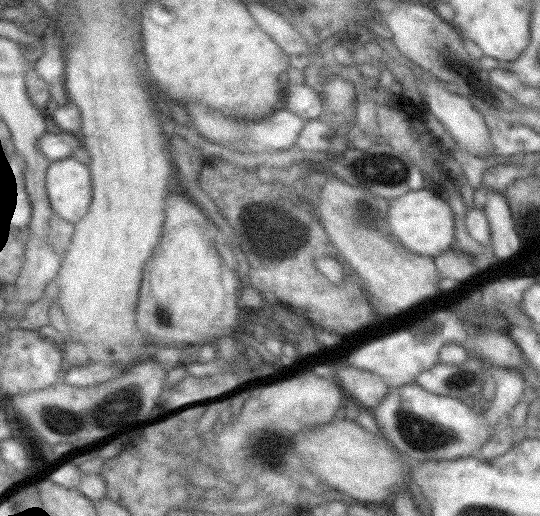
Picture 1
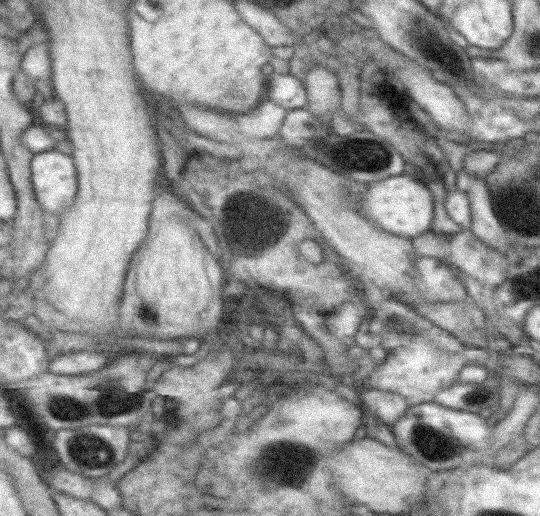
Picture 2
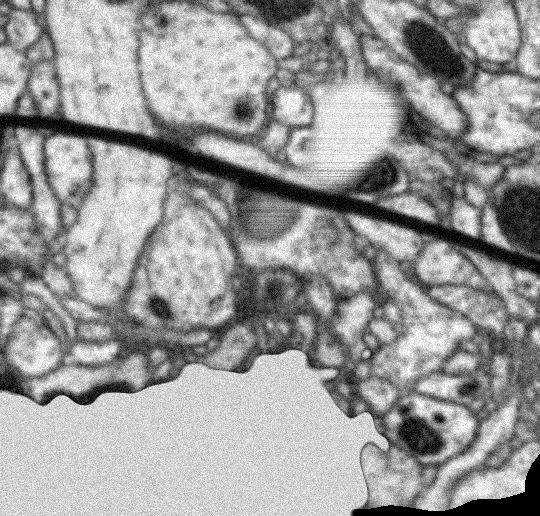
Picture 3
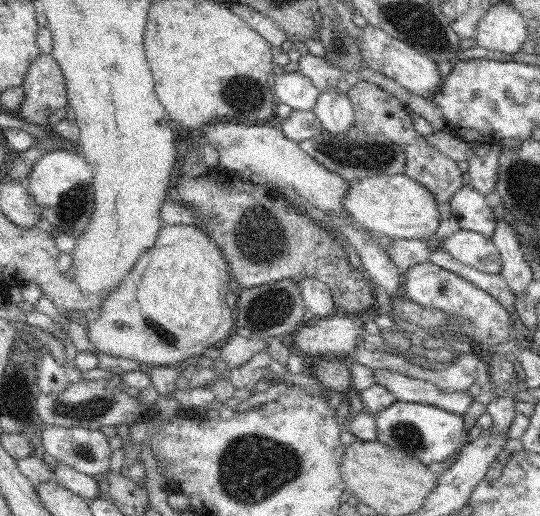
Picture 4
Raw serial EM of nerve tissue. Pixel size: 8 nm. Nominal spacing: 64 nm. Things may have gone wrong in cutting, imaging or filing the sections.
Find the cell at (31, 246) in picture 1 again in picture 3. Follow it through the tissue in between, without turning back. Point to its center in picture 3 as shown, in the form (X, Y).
(7, 74)

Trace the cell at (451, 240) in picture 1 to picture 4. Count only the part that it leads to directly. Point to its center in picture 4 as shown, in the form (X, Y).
(399, 206)

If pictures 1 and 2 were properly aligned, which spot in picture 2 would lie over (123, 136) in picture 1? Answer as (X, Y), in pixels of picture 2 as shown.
(109, 128)

